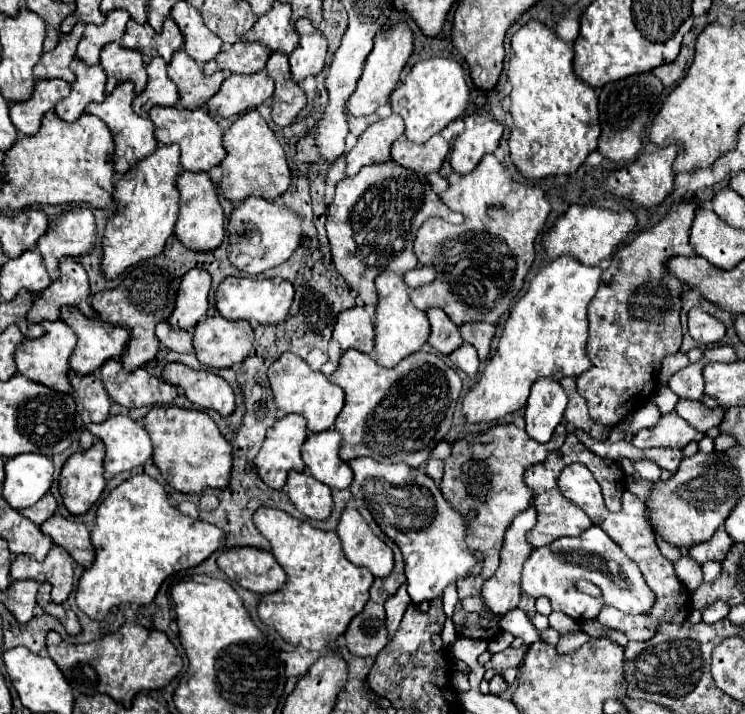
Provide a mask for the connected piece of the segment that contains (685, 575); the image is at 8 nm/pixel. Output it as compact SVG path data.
M680 556L680 560L674 562L674 570L676 570L676 576L678 580L692 592L696 590L700 584L702 584L702 570L700 570L700 564L690 558L690 556Z

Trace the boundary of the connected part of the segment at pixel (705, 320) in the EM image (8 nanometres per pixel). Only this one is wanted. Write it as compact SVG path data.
M694 306L688 312L688 330L690 330L690 336L702 344L718 342L726 334L724 322L706 314L700 306Z

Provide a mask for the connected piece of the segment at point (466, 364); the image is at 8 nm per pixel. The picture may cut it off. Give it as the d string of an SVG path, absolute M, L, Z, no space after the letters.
M462 344L458 350L454 350L450 354L450 360L456 368L460 368L462 372L466 372L470 378L474 378L478 374L478 366L480 366L480 360L478 360L478 354L476 350L470 346L470 344Z

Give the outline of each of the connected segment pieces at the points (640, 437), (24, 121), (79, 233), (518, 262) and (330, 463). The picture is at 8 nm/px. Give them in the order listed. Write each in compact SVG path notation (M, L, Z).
M670 412L660 418L660 422L654 428L640 430L632 438L632 444L640 450L656 448L656 446L670 446L670 448L684 448L692 440L702 440L704 434L688 426L676 412Z
M38 80L32 98L26 102L16 102L10 108L12 124L18 128L18 132L26 136L36 134L40 128L42 116L68 94L70 94L70 84L64 80Z
M82 206L76 212L66 212L64 216L60 216L58 222L38 242L38 250L44 258L50 278L56 280L60 276L60 258L80 258L92 252L96 236L96 220L90 208Z
M486 154L470 174L462 176L456 184L452 184L446 192L440 194L440 198L446 206L450 206L450 210L460 210L464 214L464 224L456 226L444 220L432 220L430 224L430 220L426 220L420 226L414 242L418 264L436 264L438 276L432 284L410 290L410 298L420 310L444 310L458 326L474 320L496 324L500 316L508 310L512 298L516 298L522 290L524 276L528 274L536 256L534 240L550 214L550 204L540 188L512 180L506 166L498 162L494 154Z
M330 428L326 432L310 434L302 446L302 456L308 466L308 472L332 486L332 488L348 488L354 480L354 474L346 462L338 456L340 450L340 432Z

